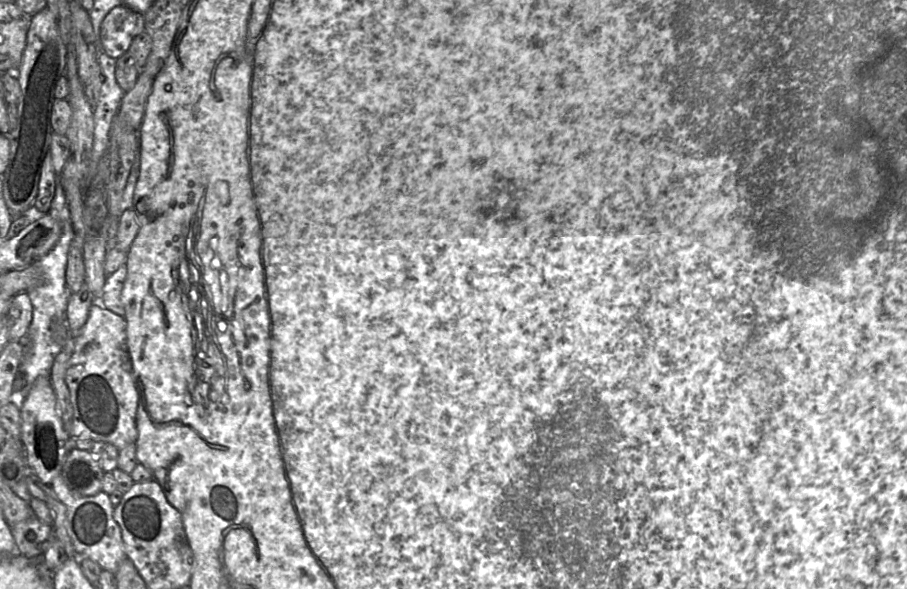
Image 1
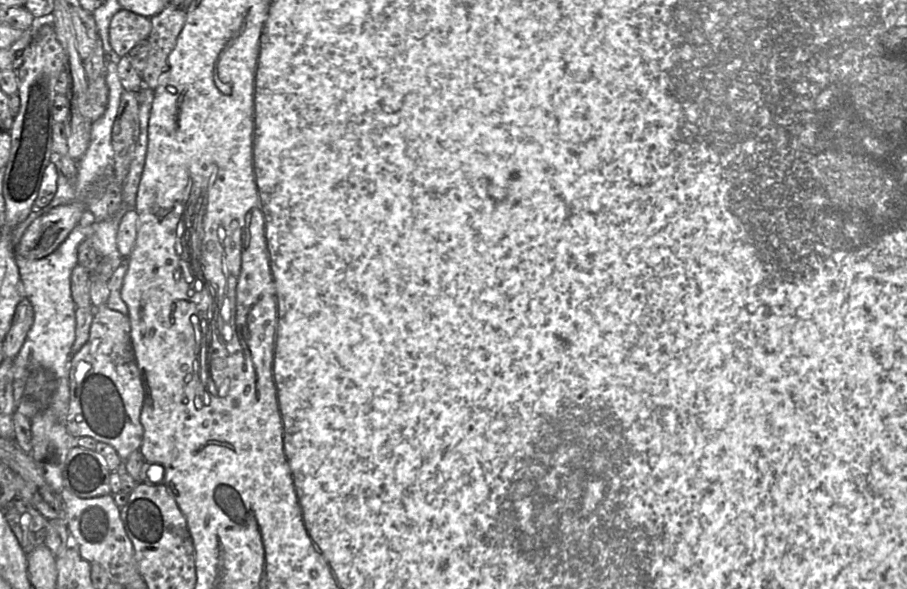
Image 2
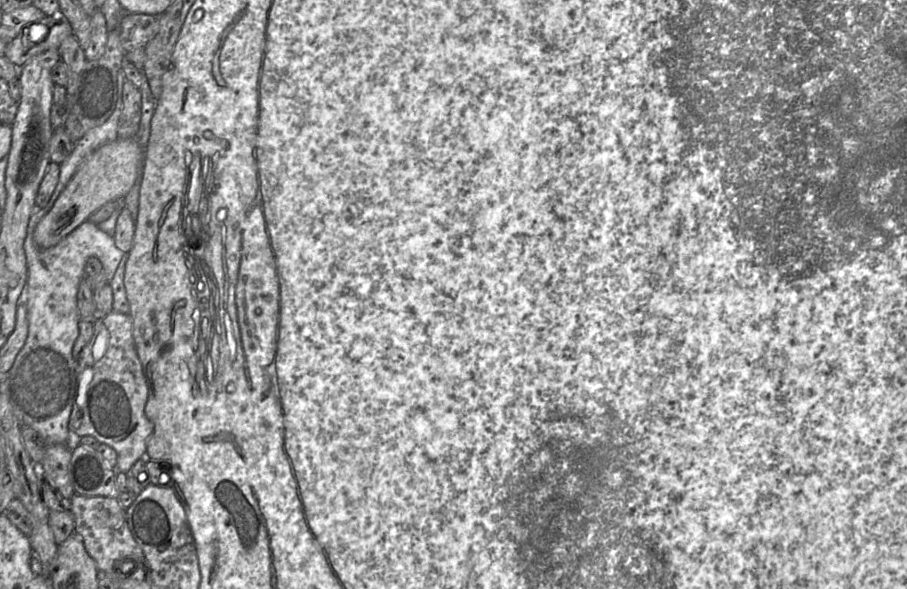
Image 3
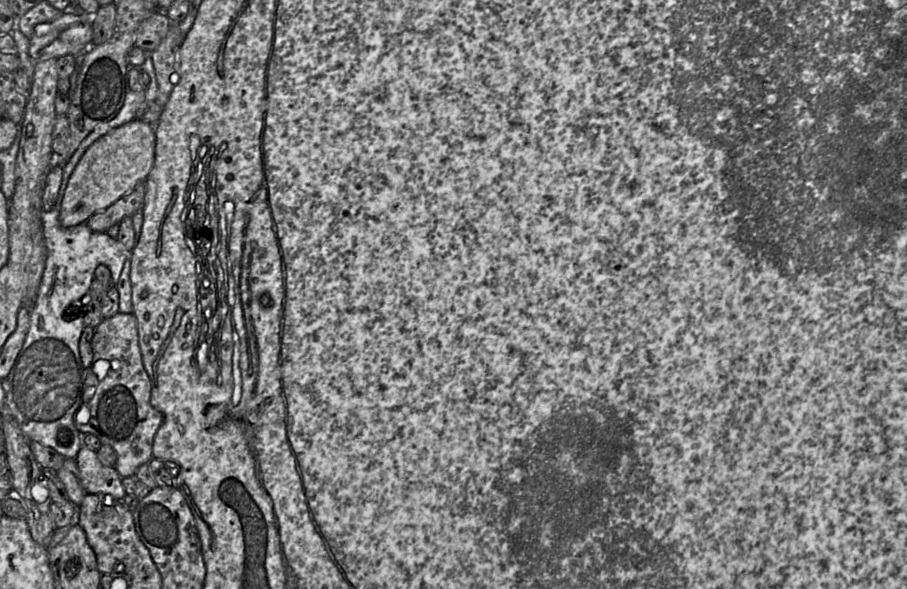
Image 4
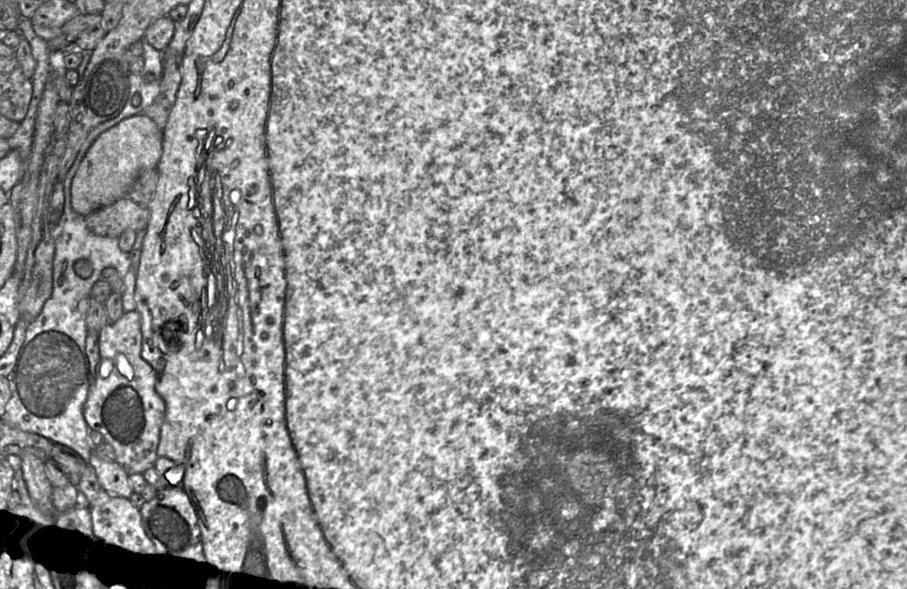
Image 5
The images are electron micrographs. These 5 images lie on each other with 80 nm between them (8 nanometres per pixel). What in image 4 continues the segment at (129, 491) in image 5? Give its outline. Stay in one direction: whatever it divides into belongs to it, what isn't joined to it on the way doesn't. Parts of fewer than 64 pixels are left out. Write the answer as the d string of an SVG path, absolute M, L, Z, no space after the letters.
M83 445L76 456L80 484L89 494L110 495L123 500L126 491L122 477L112 466L106 465L96 451Z

